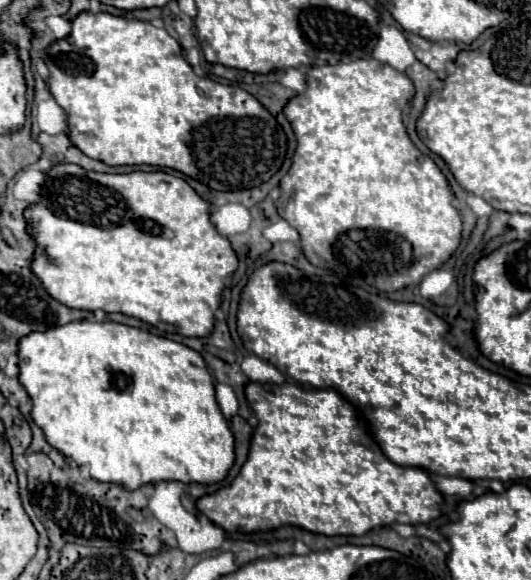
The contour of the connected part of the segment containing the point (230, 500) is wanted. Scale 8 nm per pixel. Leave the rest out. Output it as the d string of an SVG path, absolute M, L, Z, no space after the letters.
M248 381L244 387L246 393L246 401L248 405L254 409L256 419L258 419L258 427L254 427L252 433L252 443L250 443L250 451L248 451L248 459L242 465L240 473L234 477L234 481L228 487L222 487L210 495L204 495L200 499L196 499L196 507L200 513L204 513L212 523L216 523L218 527L226 529L226 531L240 531L240 533L252 533L252 531L270 531L282 525L298 525L302 529L308 529L312 533L322 533L322 535L364 535L376 527L386 527L392 523L408 523L408 525L418 525L418 523L428 523L434 517L440 515L440 505L442 505L442 495L440 491L432 485L432 479L426 471L416 469L416 467L402 467L392 463L382 449L376 445L376 441L370 437L370 433L366 431L364 421L358 417L360 413L348 403L344 401L334 389L314 389L314 391L306 391L300 385L294 383L256 383L256 381Z

